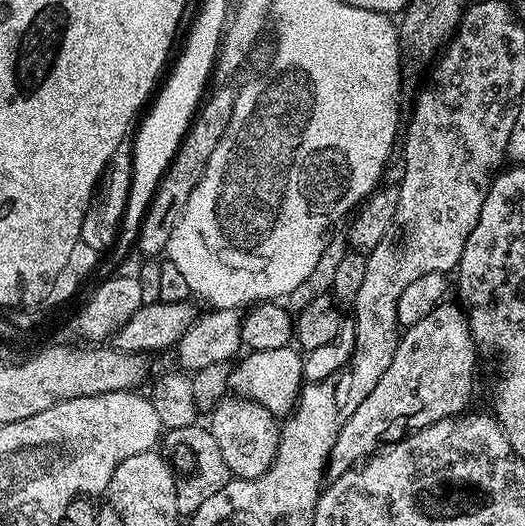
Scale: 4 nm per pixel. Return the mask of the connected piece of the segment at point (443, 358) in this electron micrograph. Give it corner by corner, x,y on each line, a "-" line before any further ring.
458,303
439,304
421,322
406,328
399,337
389,370
381,374
381,382
373,386
369,398
353,410
353,418
341,426
341,434
337,434
337,442
327,459
326,475
331,480
341,478
341,474
374,456
382,444
396,444
424,424
458,417
471,400
475,352
477,345
471,337
467,314

